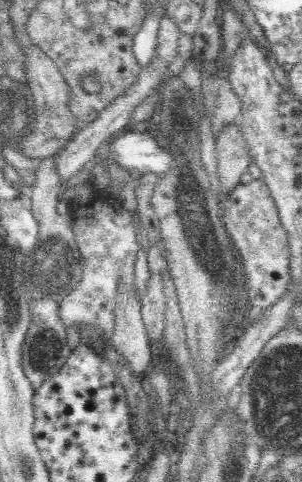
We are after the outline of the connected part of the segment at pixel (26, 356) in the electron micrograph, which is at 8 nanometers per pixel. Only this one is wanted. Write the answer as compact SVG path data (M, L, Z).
M53 296L40 298L31 303L31 329L21 346L21 367L27 379L31 382L34 391L49 375L59 372L72 350L67 342L67 328L58 313L58 299Z

